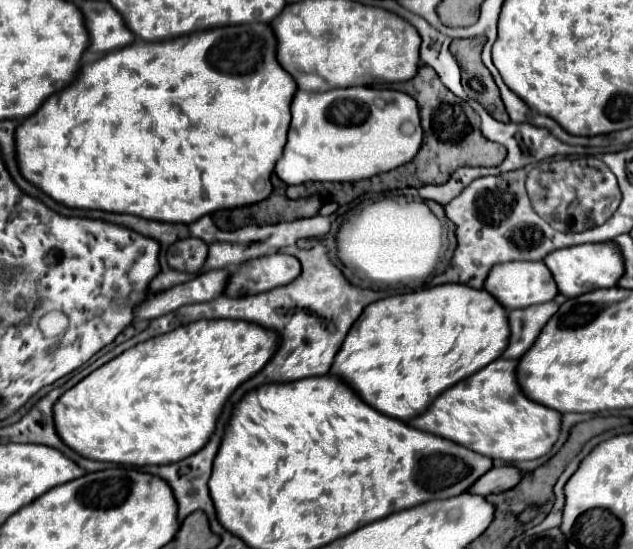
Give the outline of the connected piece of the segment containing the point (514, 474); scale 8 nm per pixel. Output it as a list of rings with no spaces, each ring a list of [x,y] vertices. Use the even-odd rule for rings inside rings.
[[[504,465],[504,467],[494,467],[490,469],[490,473],[482,475],[472,487],[472,493],[478,495],[492,495],[492,493],[502,493],[508,491],[512,487],[516,487],[522,481],[524,471],[520,471],[514,465]]]

